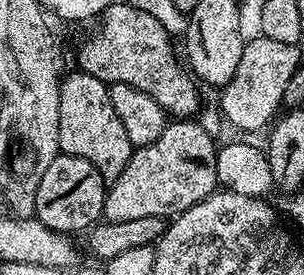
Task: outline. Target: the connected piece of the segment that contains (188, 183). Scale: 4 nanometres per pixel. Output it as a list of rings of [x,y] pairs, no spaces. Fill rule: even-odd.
[[[134,147],[128,165],[124,165],[124,173],[109,184],[102,213],[107,223],[133,221],[139,217],[166,219],[204,201],[215,190],[212,175],[166,175],[166,169],[160,169],[160,159],[150,159],[144,148]]]

